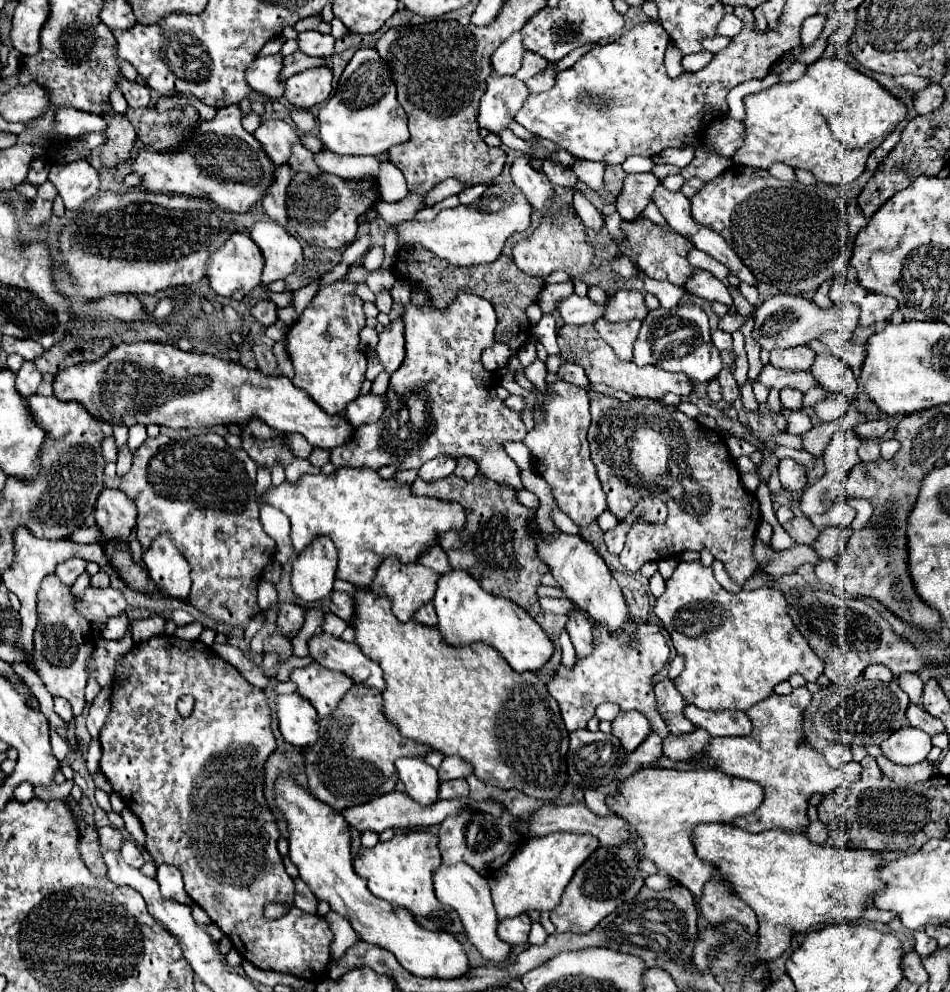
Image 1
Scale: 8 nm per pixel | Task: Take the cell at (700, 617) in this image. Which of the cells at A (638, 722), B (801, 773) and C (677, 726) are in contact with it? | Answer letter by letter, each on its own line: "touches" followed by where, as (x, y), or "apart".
A: apart
B: touches (759, 701)
C: touches (679, 691)

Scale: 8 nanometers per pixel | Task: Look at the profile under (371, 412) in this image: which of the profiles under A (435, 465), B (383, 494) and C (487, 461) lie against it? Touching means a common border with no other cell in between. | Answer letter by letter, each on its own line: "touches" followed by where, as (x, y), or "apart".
A: apart
B: apart
C: touches (378, 418)

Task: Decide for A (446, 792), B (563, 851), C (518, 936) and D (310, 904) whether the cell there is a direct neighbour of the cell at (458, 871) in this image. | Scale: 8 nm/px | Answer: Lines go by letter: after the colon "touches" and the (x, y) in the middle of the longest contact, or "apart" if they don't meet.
A: apart
B: touches (494, 908)
C: touches (499, 936)
D: apart

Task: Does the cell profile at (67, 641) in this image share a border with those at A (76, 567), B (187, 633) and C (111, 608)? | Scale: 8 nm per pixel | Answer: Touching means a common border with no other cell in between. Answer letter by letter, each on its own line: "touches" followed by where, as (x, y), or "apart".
A: touches (61, 580)
B: apart
C: touches (82, 615)

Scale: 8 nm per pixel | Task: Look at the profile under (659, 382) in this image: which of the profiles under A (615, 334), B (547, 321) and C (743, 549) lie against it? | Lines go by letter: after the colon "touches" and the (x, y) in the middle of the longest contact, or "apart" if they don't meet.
A: touches (609, 345)
B: touches (557, 342)
C: touches (648, 398)

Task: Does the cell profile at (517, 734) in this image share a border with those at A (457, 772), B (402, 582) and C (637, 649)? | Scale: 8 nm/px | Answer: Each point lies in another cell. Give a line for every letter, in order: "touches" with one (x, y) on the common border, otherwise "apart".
A: touches (463, 760)
B: touches (390, 606)
C: touches (558, 706)

